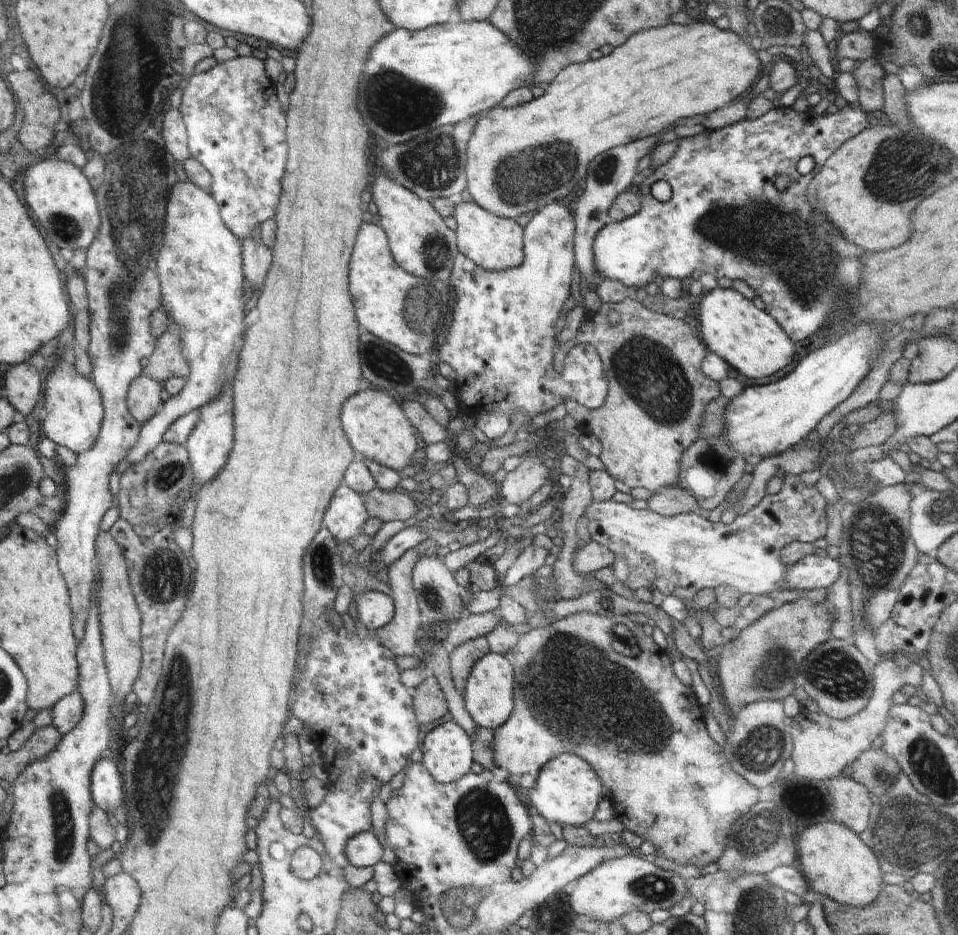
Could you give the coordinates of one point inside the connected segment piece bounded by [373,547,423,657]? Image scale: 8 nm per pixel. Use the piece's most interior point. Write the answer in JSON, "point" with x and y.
{"point":[401,635]}

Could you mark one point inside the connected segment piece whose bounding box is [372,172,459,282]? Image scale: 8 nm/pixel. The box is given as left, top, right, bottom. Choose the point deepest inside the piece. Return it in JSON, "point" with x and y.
{"point":[421,243]}

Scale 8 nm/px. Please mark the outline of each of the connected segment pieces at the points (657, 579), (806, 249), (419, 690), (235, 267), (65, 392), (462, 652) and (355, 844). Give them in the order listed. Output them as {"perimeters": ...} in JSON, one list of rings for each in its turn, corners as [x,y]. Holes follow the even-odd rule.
{"perimeters":[[[[787,474],[778,493],[765,494],[754,508],[738,514],[730,525],[709,521],[694,512],[666,517],[648,508],[635,509],[613,500],[593,502],[586,513],[592,540],[611,550],[615,556],[610,567],[618,581],[633,590],[658,589],[663,595],[674,595],[684,603],[692,603],[700,590],[722,585],[732,586],[740,594],[768,594],[786,589],[788,567],[781,561],[781,550],[794,541],[811,543],[824,538],[827,533],[826,507],[827,501],[816,485],[805,486],[800,475]]],[[[847,104],[836,114],[821,116],[813,116],[811,111],[799,112],[793,107],[781,106],[770,109],[760,118],[744,118],[733,125],[720,129],[704,129],[693,137],[685,138],[668,162],[660,165],[651,176],[639,180],[642,186],[641,209],[635,215],[621,221],[612,221],[610,226],[600,230],[593,242],[595,270],[601,279],[618,280],[627,287],[638,288],[653,284],[658,276],[685,280],[695,270],[708,272],[718,279],[726,276],[732,280],[744,280],[794,342],[806,340],[816,330],[820,330],[826,320],[830,320],[832,312],[840,302],[840,296],[846,290],[852,290],[854,294],[859,289],[863,269],[860,262],[862,250],[838,236],[838,232],[834,232],[834,228],[824,216],[816,216],[814,198],[809,200],[805,196],[806,189],[828,158],[846,141],[852,140],[868,128],[872,122],[870,114],[867,114],[860,104],[858,107]],[[804,156],[812,156],[815,166],[807,175],[800,175],[796,164]],[[781,174],[792,179],[792,184],[784,192],[774,187],[774,181]],[[657,180],[665,180],[672,188],[672,197],[667,202],[658,201],[650,193],[650,187]],[[784,208],[788,208],[790,214],[784,214]],[[792,214],[796,216],[796,220],[808,226],[808,232],[816,240],[804,232],[802,224],[796,222]]],[[[429,674],[426,679],[412,690],[413,706],[418,721],[422,724],[436,722],[449,712],[447,698],[440,688],[436,677]]],[[[180,179],[174,185],[169,199],[170,206],[166,206],[166,238],[163,238],[162,254],[158,256],[158,274],[162,274],[162,298],[166,298],[163,310],[181,328],[183,354],[186,354],[191,364],[191,373],[182,390],[173,397],[165,397],[163,407],[143,425],[141,441],[129,454],[130,466],[146,458],[146,454],[163,440],[162,435],[178,417],[198,410],[211,398],[222,394],[225,383],[230,382],[238,366],[238,348],[232,342],[236,342],[244,332],[242,288],[245,272],[242,272],[244,250],[240,250],[240,242],[222,220],[218,203],[209,190],[204,190],[190,180]]],[[[60,361],[47,377],[46,399],[44,408],[48,414],[42,426],[45,437],[52,439],[58,446],[68,447],[78,455],[94,448],[105,421],[105,400],[94,378],[83,373],[76,363],[73,367]]],[[[479,636],[472,640],[456,645],[450,648],[449,663],[451,666],[451,675],[455,687],[463,694],[466,679],[470,676],[473,666],[490,652],[490,646],[485,636]]],[[[360,831],[346,841],[345,855],[355,867],[373,867],[382,858],[382,846],[374,832]]]]}

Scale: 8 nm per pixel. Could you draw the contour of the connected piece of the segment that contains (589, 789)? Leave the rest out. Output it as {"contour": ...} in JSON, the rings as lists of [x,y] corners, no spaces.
{"contour":[[[562,753],[553,758],[538,774],[530,792],[530,800],[538,814],[544,816],[547,822],[558,822],[562,826],[579,827],[592,820],[598,802],[602,800],[601,777],[589,762],[572,753]]]}

